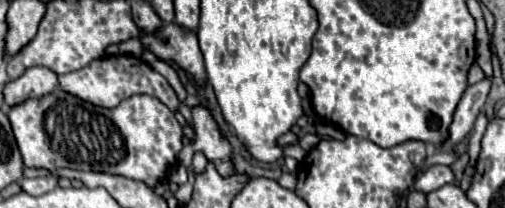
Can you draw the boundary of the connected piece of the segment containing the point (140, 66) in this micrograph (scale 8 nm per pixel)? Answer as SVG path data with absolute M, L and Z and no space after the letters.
M115 54L115 56L99 58L99 60L93 60L91 64L87 64L85 68L81 68L81 70L59 76L57 80L59 80L61 90L65 90L65 92L69 92L69 94L93 104L93 106L115 108L123 98L129 98L133 94L149 94L149 96L155 96L161 102L165 102L171 110L179 108L179 98L173 92L173 88L169 86L169 82L137 56Z

